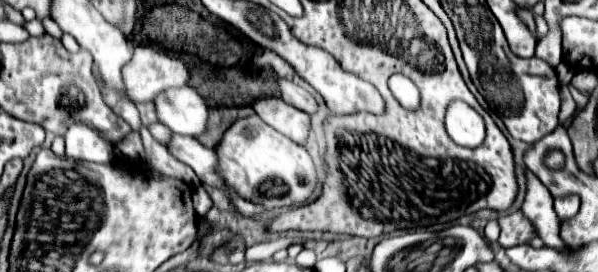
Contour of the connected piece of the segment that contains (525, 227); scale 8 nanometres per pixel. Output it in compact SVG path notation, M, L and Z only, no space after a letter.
M515 212L509 216L499 216L497 218L499 226L501 226L501 234L499 234L499 244L501 246L517 246L517 244L527 244L529 240L537 238L535 226L529 222L529 218L523 212Z

